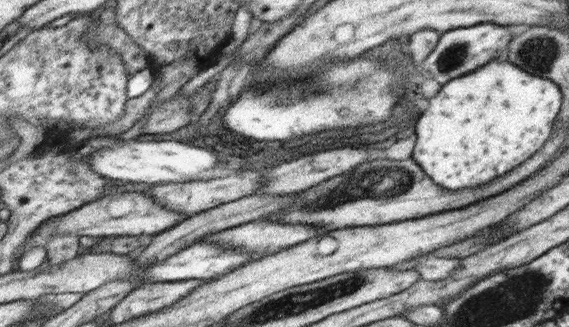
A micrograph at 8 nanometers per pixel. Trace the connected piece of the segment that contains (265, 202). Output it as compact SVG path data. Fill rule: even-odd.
M292 192L292 194L250 194L238 198L237 200L220 204L219 206L210 208L196 215L187 217L181 221L177 226L164 230L159 234L153 236L153 240L142 250L141 253L136 253L136 264L142 268L149 268L156 262L163 262L170 256L193 246L200 240L204 240L208 234L215 234L227 228L233 228L246 222L255 221L262 216L269 213L276 213L276 210L287 209L293 201L296 201L299 194Z

